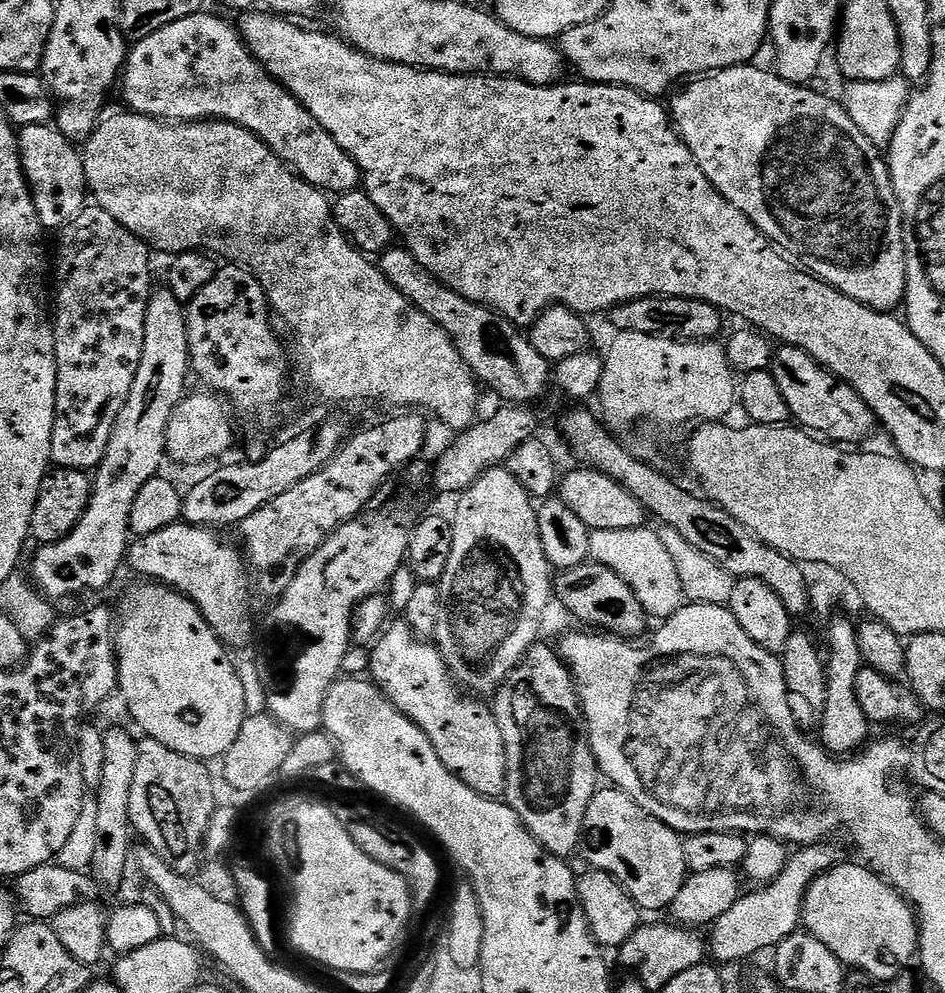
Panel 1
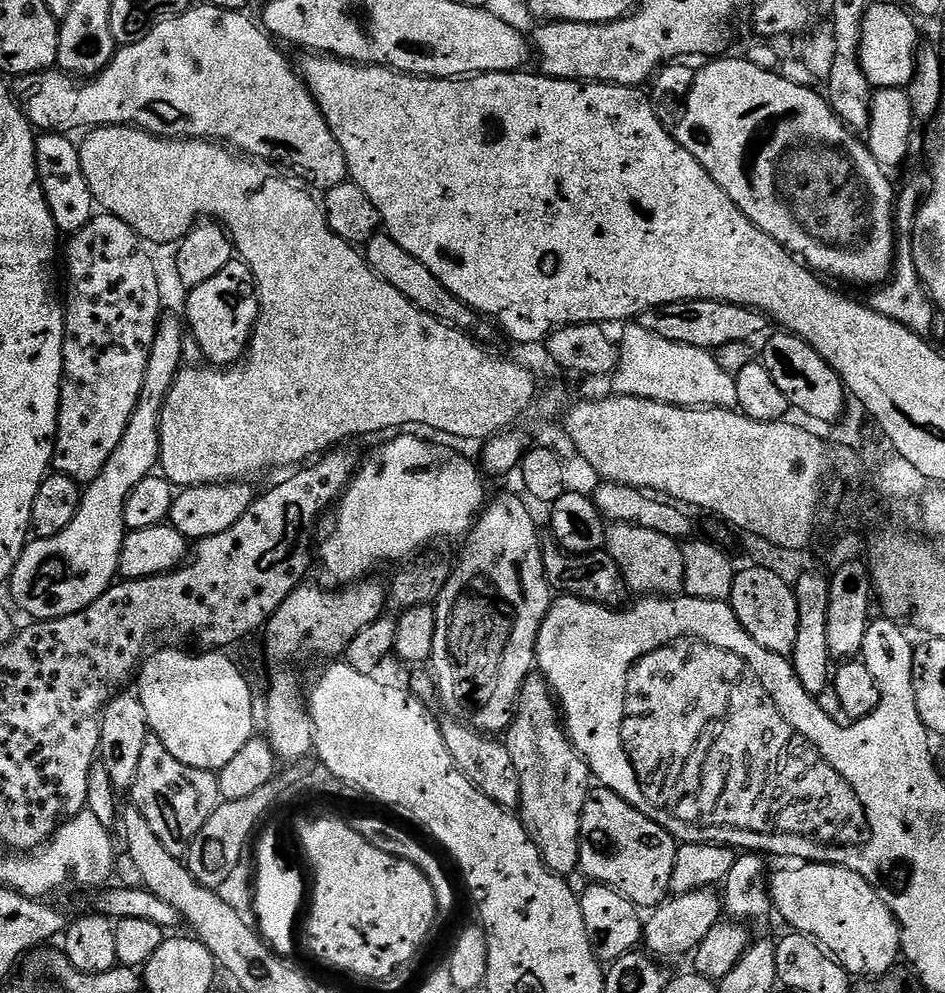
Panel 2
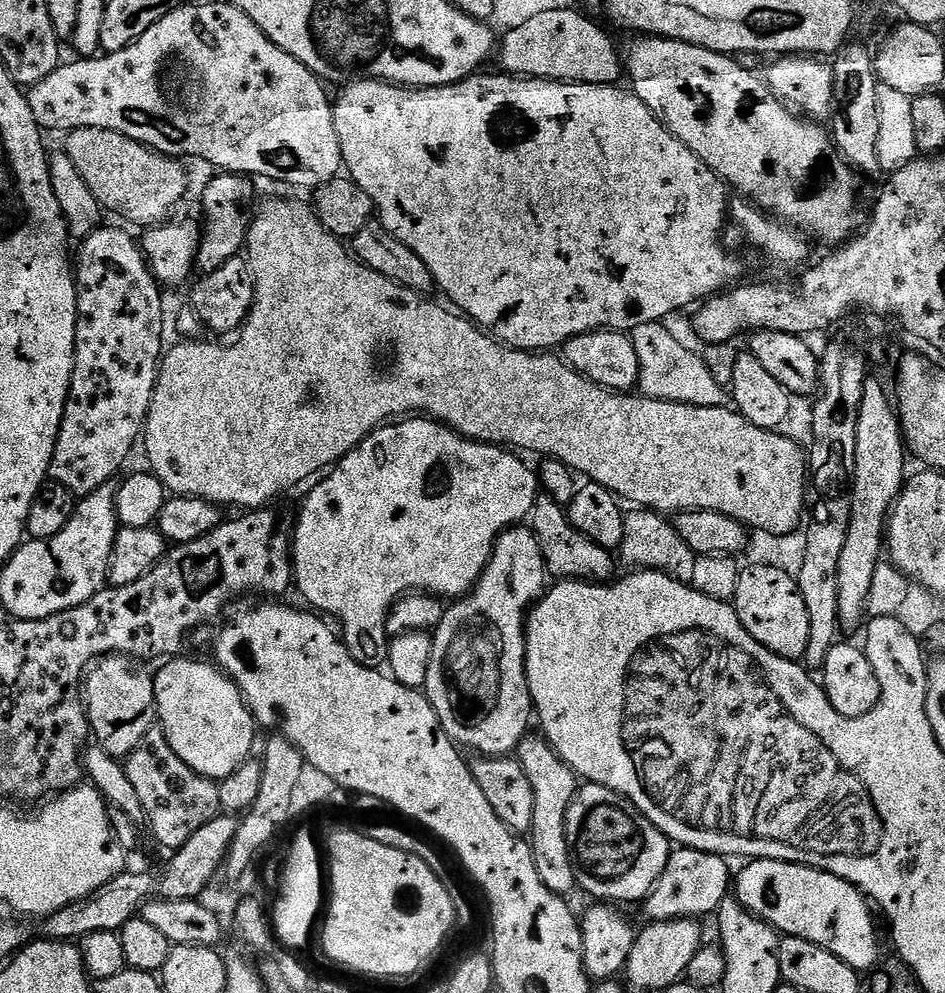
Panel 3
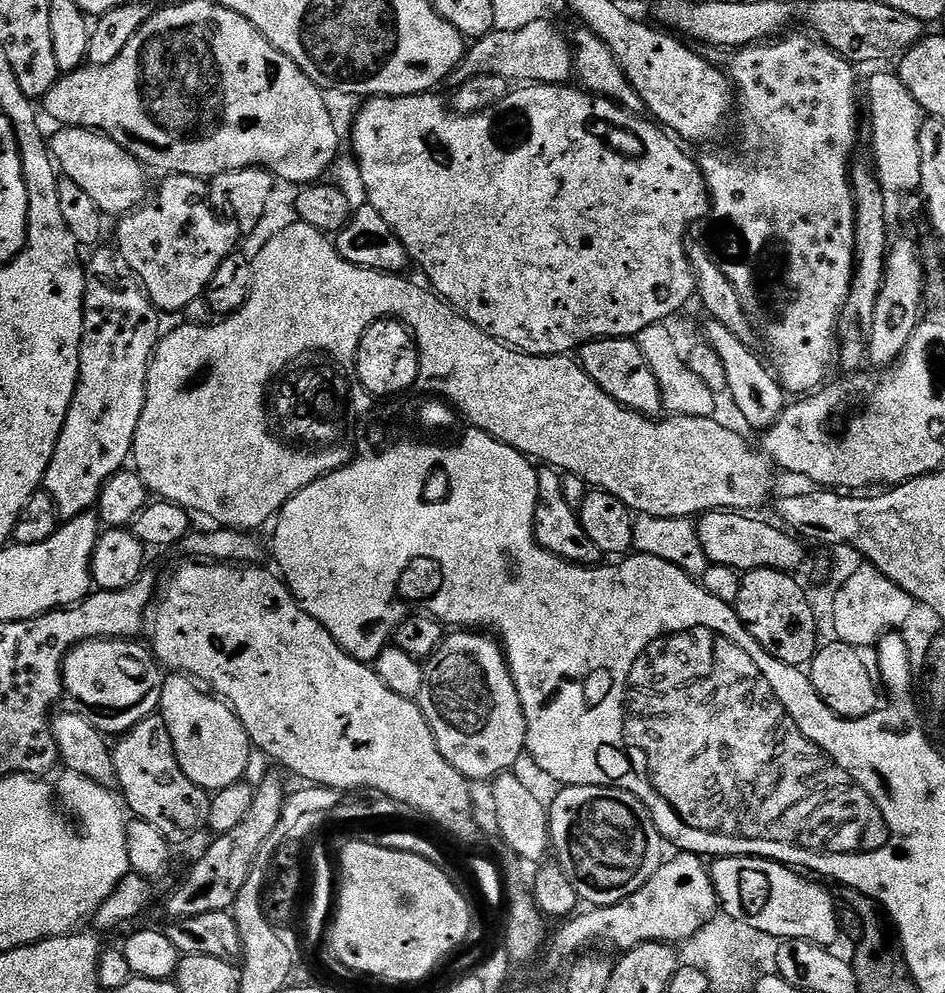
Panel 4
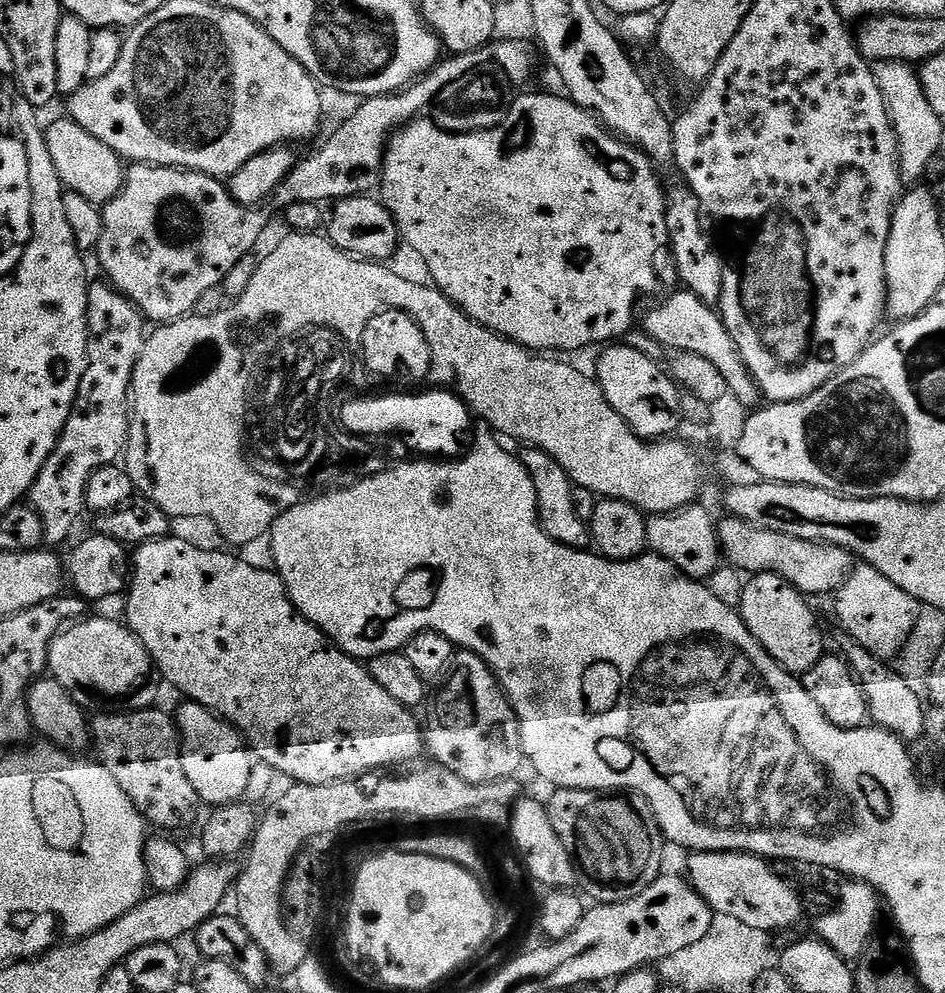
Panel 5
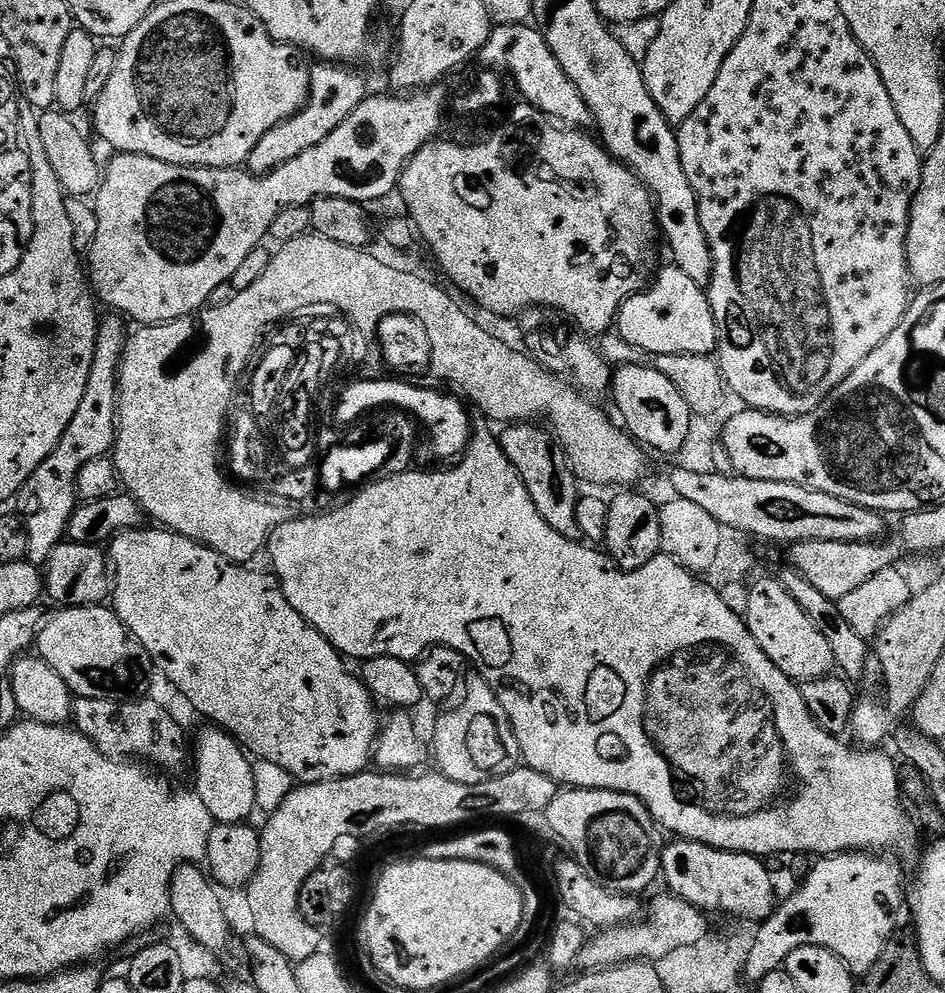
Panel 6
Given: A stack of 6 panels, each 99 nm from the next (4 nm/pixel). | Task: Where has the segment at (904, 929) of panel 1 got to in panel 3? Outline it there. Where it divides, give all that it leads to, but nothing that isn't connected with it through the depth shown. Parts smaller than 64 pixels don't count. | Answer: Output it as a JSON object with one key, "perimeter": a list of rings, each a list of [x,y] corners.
{"perimeter":[[[755,858],[749,859],[745,864],[748,865],[737,876],[735,873],[734,895],[746,911],[760,920],[768,921],[777,932],[784,936],[806,938],[806,942],[814,942],[830,950],[830,954],[842,958],[842,962],[846,962],[861,974],[877,967],[881,956],[880,944],[876,941],[876,924],[872,921],[873,909],[860,889],[834,874],[821,872],[818,868],[807,868],[805,864]]]}

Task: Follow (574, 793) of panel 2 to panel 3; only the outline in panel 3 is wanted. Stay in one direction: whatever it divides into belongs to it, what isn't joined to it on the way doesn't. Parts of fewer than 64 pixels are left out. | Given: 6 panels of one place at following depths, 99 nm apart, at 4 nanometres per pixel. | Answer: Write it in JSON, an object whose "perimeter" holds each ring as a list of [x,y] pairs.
{"perimeter":[[[529,734],[524,737],[518,749],[518,759],[522,770],[526,770],[526,778],[530,778],[531,788],[534,789],[534,822],[530,843],[538,878],[542,878],[544,885],[554,894],[565,898],[571,897],[571,892],[577,891],[576,865],[572,851],[568,849],[566,810],[570,810],[570,802],[576,797],[578,777],[572,767],[560,759],[559,754],[540,734]]]}

